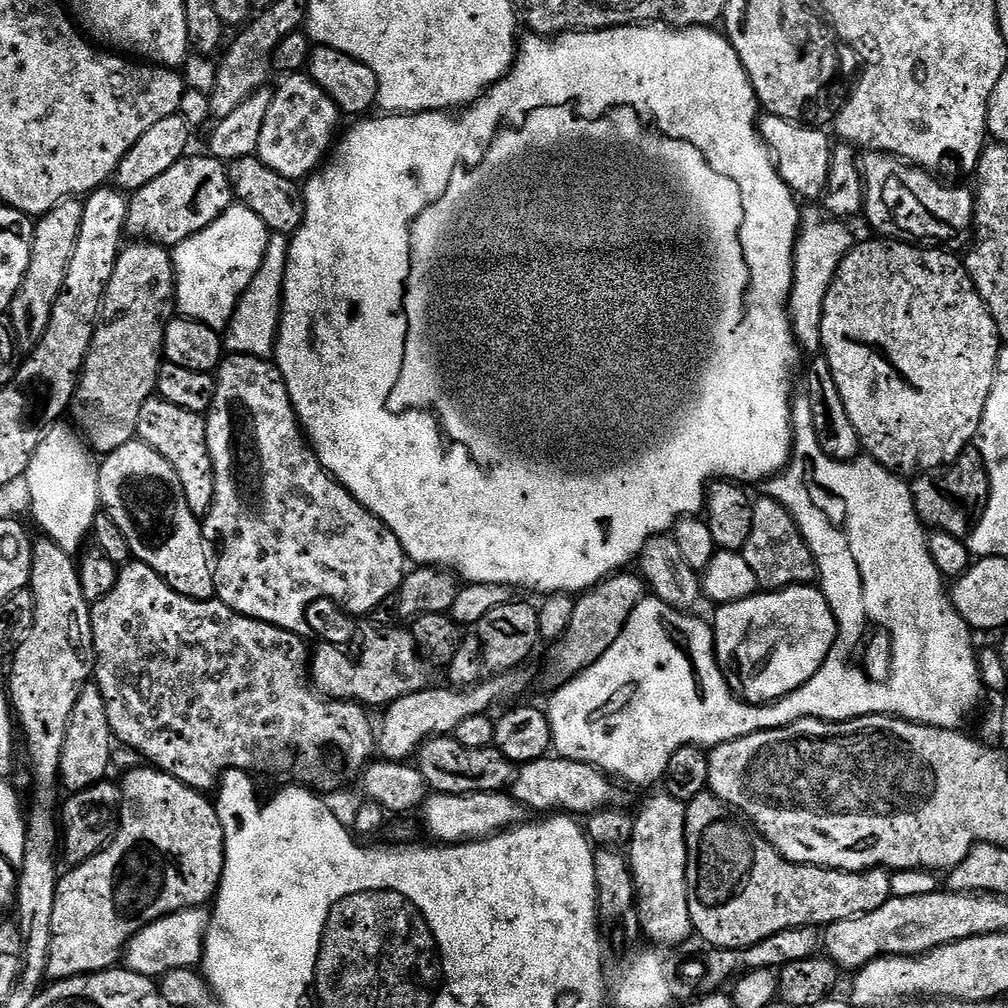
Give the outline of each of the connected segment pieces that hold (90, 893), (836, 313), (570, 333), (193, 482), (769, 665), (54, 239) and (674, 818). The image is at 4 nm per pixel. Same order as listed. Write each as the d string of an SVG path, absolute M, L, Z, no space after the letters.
M139 766L133 768L132 771L125 771L122 778L124 781L119 781L118 784L120 803L118 805L118 827L115 829L114 835L101 852L94 854L94 858L75 865L68 870L72 872L66 873L65 876L63 873L59 877L54 898L50 958L46 973L49 981L69 980L71 976L86 976L90 972L105 972L108 968L117 967L118 961L123 957L124 950L128 946L128 940L134 938L134 934L138 934L138 930L142 930L158 918L181 912L183 908L198 908L207 905L220 889L220 879L224 873L224 831L216 813L215 803L205 793L196 792L193 788L188 788L182 782L178 782L178 778L151 766Z
M890 238L872 239L876 240L868 240L862 244L857 243L856 245L853 245L853 248L848 252L846 258L839 264L839 270L836 272L835 280L831 283L830 290L827 291L826 298L823 300L822 326L820 327L821 351L824 359L828 363L828 368L831 370L831 376L834 378L835 386L838 388L840 397L843 400L843 405L850 417L850 422L853 423L854 430L859 436L861 449L863 449L871 459L876 460L883 466L883 468L888 469L890 472L895 472L897 474L908 474L904 472L919 474L925 470L942 468L945 464L954 462L964 452L965 448L973 443L978 426L980 426L986 402L990 396L990 390L992 390L992 384L997 370L997 356L1002 347L1002 341L1000 332L997 329L997 323L994 322L994 318L990 314L989 308L982 302L981 296L976 293L976 288L968 274L967 265L961 259L959 261L954 255L948 253L951 251L942 248L931 248L928 246L915 246L907 241L894 241Z
M613 26L613 27L610 27L610 28L601 28L601 29L600 29L600 31L598 31L598 32L565 32L565 33L563 33L563 34L561 34L561 35L559 35L559 36L557 36L557 37L555 37L555 39L552 39L552 38L545 38L545 37L542 37L542 36L538 36L538 35L535 35L535 34L528 34L528 35L525 35L525 37L526 37L526 38L525 38L525 40L524 40L524 37L523 37L523 39L521 39L521 40L520 40L520 41L519 41L519 44L518 44L518 51L517 51L517 53L516 53L516 63L515 63L515 64L513 64L513 65L512 65L512 68L511 68L511 70L509 70L509 71L508 71L508 74L507 74L507 76L503 76L503 77L502 77L502 78L501 78L501 79L500 79L500 81L499 81L499 82L498 82L498 83L497 83L497 84L495 84L495 85L494 85L494 86L493 86L493 88L489 88L489 89L488 89L488 91L487 91L487 92L485 92L485 93L484 93L484 95L483 95L483 96L479 96L479 98L478 98L478 99L476 99L476 103L474 103L474 104L469 104L469 105L467 105L467 107L465 107L465 108L464 108L464 109L463 109L463 111L461 111L461 112L460 112L460 113L459 113L459 114L449 114L449 113L448 113L448 112L447 112L447 111L444 111L444 110L441 110L441 111L439 111L439 112L413 112L413 113L411 113L411 114L376 114L376 117L374 117L374 118L373 118L373 120L364 120L364 119L368 119L368 118L360 118L360 119L357 119L357 120L356 120L356 121L355 121L355 123L353 123L353 124L356 124L356 123L357 123L357 124L356 124L356 125L354 125L354 126L353 126L353 128L352 128L352 129L350 129L350 130L349 130L349 132L348 132L348 133L346 133L346 134L345 134L345 136L344 136L344 140L343 140L343 136L342 136L342 138L340 138L340 139L337 139L337 140L336 140L336 141L335 141L335 144L334 144L334 147L333 147L333 148L332 148L332 149L331 149L331 152L330 152L330 155L329 155L329 156L328 156L328 157L327 157L327 160L326 160L326 163L325 163L325 164L324 164L324 165L323 165L323 167L321 167L321 168L320 168L320 169L319 169L319 170L317 170L317 171L315 171L315 172L313 172L313 173L312 173L312 175L311 175L311 176L309 176L309 177L308 177L308 179L307 179L307 181L306 181L306 183L305 183L305 184L304 184L304 185L303 185L303 188L302 188L302 195L303 195L303 198L304 198L304 217L303 217L303 218L302 218L302 222L301 222L301 223L300 223L300 227L299 227L299 228L297 228L297 229L296 229L296 231L295 231L295 232L293 232L293 233L291 233L291 236L290 236L290 239L289 239L289 242L288 242L288 261L287 261L287 262L286 262L286 268L285 268L285 274L284 274L284 299L283 299L283 303L282 303L282 311L281 311L281 314L280 314L280 331L279 331L279 332L277 332L277 333L276 333L276 346L275 346L275 349L274 349L274 363L275 363L275 365L276 365L276 367L277 367L277 368L279 368L279 369L280 369L280 373L281 373L281 374L282 374L282 375L284 375L284 381L285 381L285 382L286 382L286 390L287 390L287 391L288 391L288 393L289 393L289 394L290 394L290 402L291 402L291 403L292 403L292 409L294 409L294 411L295 411L295 412L296 412L296 419L297 419L297 420L299 420L299 422L300 422L300 426L301 426L301 429L302 429L302 431L303 431L303 433L304 433L304 435L305 435L305 437L306 437L306 439L307 439L307 441L308 441L308 443L309 443L309 444L311 444L311 445L312 445L312 448L313 448L313 449L314 449L314 450L315 450L315 452L316 452L316 457L317 457L317 458L318 458L318 459L319 459L319 460L320 460L320 464L321 464L321 466L323 466L323 468L325 468L325 470L326 470L326 471L328 471L328 472L331 472L331 473L332 473L332 477L334 477L334 478L335 478L335 480L336 480L336 481L338 481L338 482L339 482L339 483L340 483L340 485L341 485L341 486L342 486L342 487L344 487L344 488L345 488L345 489L346 489L346 491L347 491L347 492L348 492L348 493L349 493L349 494L350 494L350 495L352 495L352 497L354 497L354 498L355 498L355 500L357 500L357 501L358 501L358 502L362 502L362 506L366 506L366 510L370 510L370 514L374 514L374 515L375 515L375 516L376 516L376 517L378 517L378 519L379 519L379 520L381 520L381 522L383 522L383 524L385 524L385 526L386 526L386 527L387 527L387 528L388 528L388 529L390 529L390 530L391 530L391 531L392 531L392 533L393 533L393 534L394 534L394 538L398 538L398 542L399 542L399 543L400 543L400 545L401 545L401 546L402 546L402 550L403 550L403 551L404 551L404 554L405 554L405 557L407 557L407 559L408 559L408 560L409 560L409 561L411 561L411 563L412 563L412 564L413 564L413 565L416 565L416 566L435 566L435 567L437 567L437 568L446 568L446 569L449 569L449 570L451 570L451 571L453 571L453 572L455 572L455 573L456 573L456 575L457 575L457 577L459 577L459 579L460 579L460 580L461 580L461 581L464 581L464 582L467 582L467 583L468 583L468 584L504 584L504 585L505 585L505 586L506 586L506 587L508 587L508 588L510 588L510 589L513 589L513 590L519 590L519 588L525 588L525 590L526 590L526 591L528 591L528 592L540 592L540 593L539 593L539 594L583 594L583 593L585 593L585 592L587 592L587 591L588 591L588 589L590 589L590 588L592 588L592 587L594 587L594 586L595 586L595 585L596 585L596 584L597 584L597 583L598 583L598 582L599 582L599 581L600 581L600 580L605 580L605 579L606 579L606 577L607 577L607 576L610 576L610 575L613 575L613 574L615 574L615 573L617 573L617 572L619 572L619 571L621 571L621 570L624 570L624 569L627 569L627 568L628 568L628 567L629 567L629 565L628 565L628 563L630 563L630 562L631 562L631 560L632 560L632 563L633 563L633 561L635 561L635 560L636 560L636 559L637 559L637 557L639 557L639 554L640 554L640 552L641 552L641 550L642 550L642 549L644 549L644 547L645 547L645 546L646 546L646 542L647 542L647 541L648 541L648 539L649 539L649 538L650 538L650 537L652 537L652 536L658 536L658 535L661 535L661 534L664 534L664 533L667 533L667 532L668 532L668 531L669 531L669 529L671 529L671 528L672 528L672 527L673 527L673 525L675 525L675 524L676 524L676 522L677 522L677 521L679 521L679 520L681 520L681 519L683 519L683 518L684 518L684 517L695 517L695 516L696 516L696 515L697 515L697 513L699 513L699 512L696 512L696 511L698 511L698 510L699 510L699 508L700 508L700 511L701 511L701 509L703 509L703 508L704 508L704 507L705 507L705 504L706 504L706 489L707 489L707 487L708 487L708 485L709 485L709 483L710 483L710 482L712 482L712 481L715 481L715 480L716 480L716 479L717 479L717 478L727 478L727 479L729 479L729 480L731 480L731 481L733 481L733 482L745 482L745 481L744 481L744 480L761 480L761 482L764 482L764 481L767 481L767 480L768 480L768 479L769 479L769 478L771 478L771 477L773 477L773 476L775 476L775 475L777 475L777 474L779 474L779 473L781 473L781 472L783 472L783 471L784 471L784 469L785 469L785 468L787 468L787 466L788 466L788 460L789 460L789 459L790 459L790 458L791 458L791 457L792 457L792 446L793 446L793 443L794 443L794 441L793 441L793 439L792 439L792 400L791 400L791 399L790 399L790 395L789 395L789 396L788 396L788 382L789 382L789 380L790 380L790 378L791 378L791 376L792 376L792 370L793 370L793 369L794 369L794 368L795 368L795 366L796 366L796 363L798 363L798 362L799 362L799 360L800 360L800 356L801 356L801 357L802 357L802 349L801 349L801 347L800 347L800 345L799 345L799 344L797 344L797 343L796 343L796 336L795 336L795 335L794 335L794 334L793 334L793 332L792 332L792 317L791 317L791 316L789 316L789 314L788 314L788 295L789 295L789 294L790 294L790 293L791 293L791 292L792 292L792 262L793 262L793 259L794 259L794 257L795 257L795 254L796 254L796 237L797 237L797 236L799 236L799 235L800 235L800 230L801 230L801 227L802 227L802 208L801 208L801 205L799 205L799 206L798 206L798 205L796 205L796 203L798 203L798 200L797 200L797 197L796 197L796 196L795 196L795 195L794 195L794 194L793 194L793 193L792 193L792 192L791 192L791 190L789 190L789 188L788 188L788 187L787 187L787 186L786 186L786 182L785 182L785 181L784 181L784 180L783 180L783 178L781 178L781 177L780 177L780 173L779 173L779 172L777 172L777 171L776 171L776 166L775 166L775 163L774 163L774 157L773 157L773 155L772 155L772 153L771 153L771 151L770 151L770 149L769 149L769 147L768 147L768 145L767 145L767 144L765 144L765 142L764 142L764 137L763 137L763 136L761 136L761 134L760 134L760 129L759 129L759 127L758 127L758 105L757 105L757 103L756 103L756 95L755 95L755 94L754 94L754 90L753 90L753 89L752 89L752 84L751 84L751 83L749 83L749 81L748 81L748 76L747 76L747 75L746 75L746 73L744 73L744 67L743 67L743 66L742 66L742 62L741 62L741 61L740 61L740 59L739 59L739 58L738 58L738 54L737 54L737 53L736 53L736 51L735 51L735 50L734 50L734 46L733 46L733 45L732 45L732 41L731 41L731 40L729 40L729 39L728 39L728 37L727 37L727 35L725 35L725 33L724 33L724 32L723 32L723 31L720 31L720 32L715 32L715 31L716 31L716 30L717 30L717 29L716 29L716 28L715 28L715 27L712 27L712 26L705 26L705 27L702 27L702 28L681 28L681 29L679 29L679 30L673 30L673 29L672 29L672 28L671 28L671 27L668 27L668 26Z
M159 398L148 400L142 406L142 414L136 423L136 434L146 441L178 474L184 487L184 497L197 518L207 517L210 506L214 502L214 478L210 450L206 442L206 419L201 413L182 410L182 406L174 406Z
M793 584L790 588L764 590L742 602L722 604L715 609L714 647L720 672L728 689L746 704L771 704L798 690L822 666L836 641L836 619L819 587Z
M69 198L56 204L49 212L35 221L32 234L32 253L30 266L26 270L26 278L12 299L10 323L12 335L16 338L16 350L20 354L31 354L42 342L46 334L46 326L50 326L50 314L54 310L54 302L64 289L66 270L70 266L70 258L74 254L74 246L78 242L78 230L82 226L84 205L79 199Z
M657 791L657 796L652 796L640 808L640 813L635 813L632 822L632 839L626 848L628 865L634 874L636 887L636 912L640 916L640 931L646 937L657 940L660 944L680 944L689 935L693 935L692 919L690 918L690 902L688 901L688 883L686 882L686 826L687 803L674 798L669 792Z

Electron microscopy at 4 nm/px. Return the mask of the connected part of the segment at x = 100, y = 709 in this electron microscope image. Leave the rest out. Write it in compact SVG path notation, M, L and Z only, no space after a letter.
M94 682L84 685L74 702L74 710L68 719L66 742L62 746L62 762L59 779L68 787L69 793L81 792L90 786L101 783L110 771L114 737L106 714L106 704L102 692Z

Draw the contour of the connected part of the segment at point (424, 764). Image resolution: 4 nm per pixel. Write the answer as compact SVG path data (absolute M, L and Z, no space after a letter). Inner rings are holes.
M433 736L421 746L418 753L418 767L432 792L442 794L474 794L475 792L503 792L512 783L514 765L507 760L499 748L470 750L454 738Z

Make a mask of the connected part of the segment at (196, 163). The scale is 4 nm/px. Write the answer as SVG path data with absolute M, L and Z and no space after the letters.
M211 154L192 155L185 155L183 160L170 166L166 174L158 174L154 182L131 193L126 225L129 237L161 246L175 246L195 232L206 230L210 222L217 220L234 203L225 161L218 160Z

